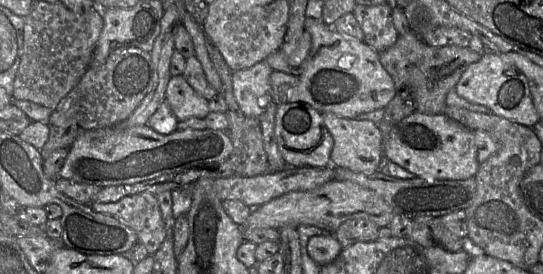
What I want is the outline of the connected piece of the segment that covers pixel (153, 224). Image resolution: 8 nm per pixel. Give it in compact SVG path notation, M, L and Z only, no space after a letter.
M150 192L125 196L117 202L93 201L90 205L93 210L114 216L134 230L149 255L154 255L167 237L158 198Z

